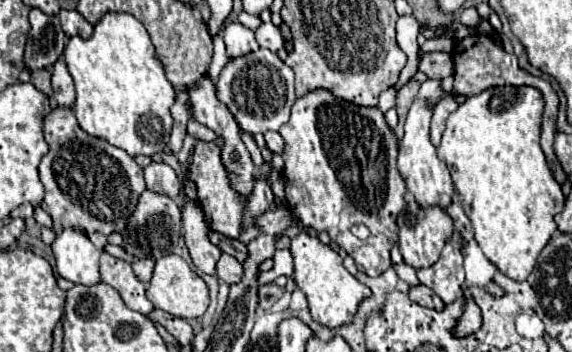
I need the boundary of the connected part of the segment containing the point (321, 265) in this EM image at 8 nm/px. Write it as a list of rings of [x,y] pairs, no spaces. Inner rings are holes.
[[[300,232],[298,236],[292,238],[290,250],[294,256],[294,282],[306,294],[312,318],[326,328],[350,324],[354,320],[354,314],[358,312],[360,302],[372,294],[370,288],[358,282],[342,266],[342,258],[330,246],[324,246],[318,238],[308,236],[306,232]]]

